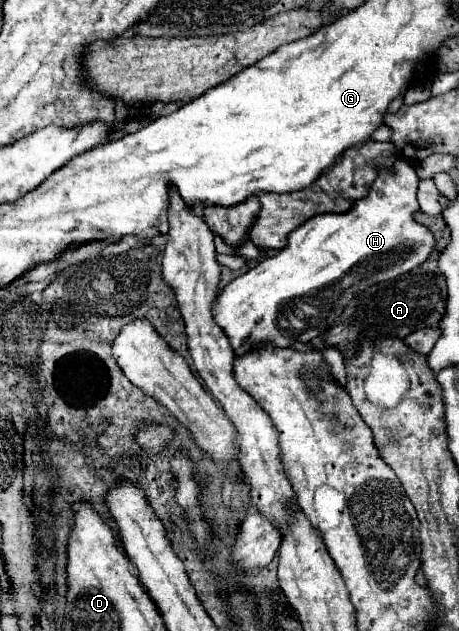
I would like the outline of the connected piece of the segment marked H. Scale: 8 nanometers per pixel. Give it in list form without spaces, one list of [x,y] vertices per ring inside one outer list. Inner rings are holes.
[[[397,157],[389,169],[385,167],[377,171],[377,179],[371,183],[367,195],[353,201],[349,211],[321,213],[307,219],[303,225],[289,233],[287,245],[283,249],[263,259],[245,275],[233,279],[219,293],[219,299],[215,303],[215,321],[231,339],[233,351],[245,353],[247,349],[265,341],[277,347],[289,347],[291,339],[311,341],[323,335],[335,323],[335,319],[343,313],[343,309],[355,295],[375,283],[397,279],[399,275],[423,265],[435,251],[437,241],[433,239],[433,231],[429,231],[429,227],[421,225],[415,219],[415,213],[419,213],[417,183],[419,177],[411,161],[407,161],[405,157]]]

